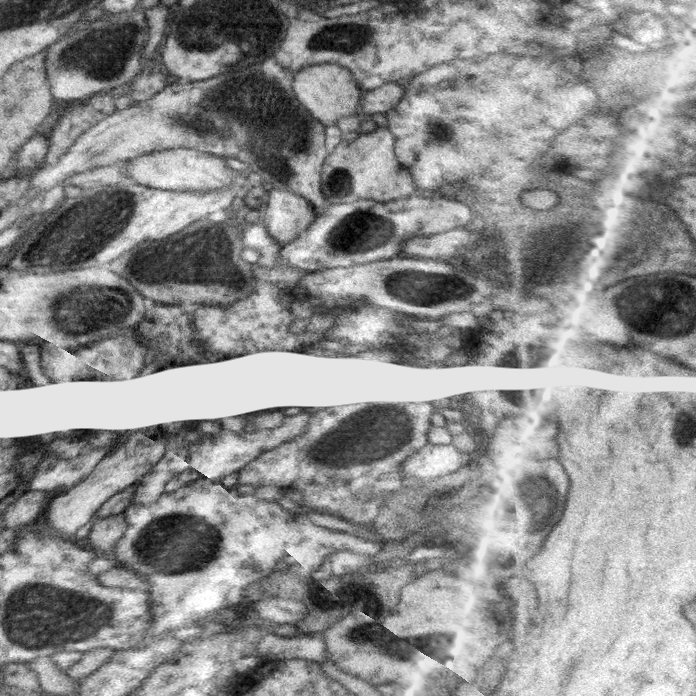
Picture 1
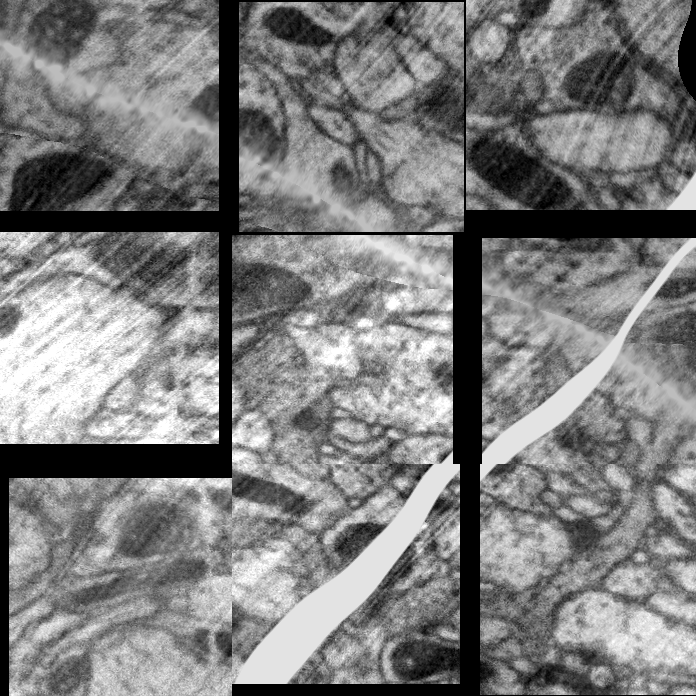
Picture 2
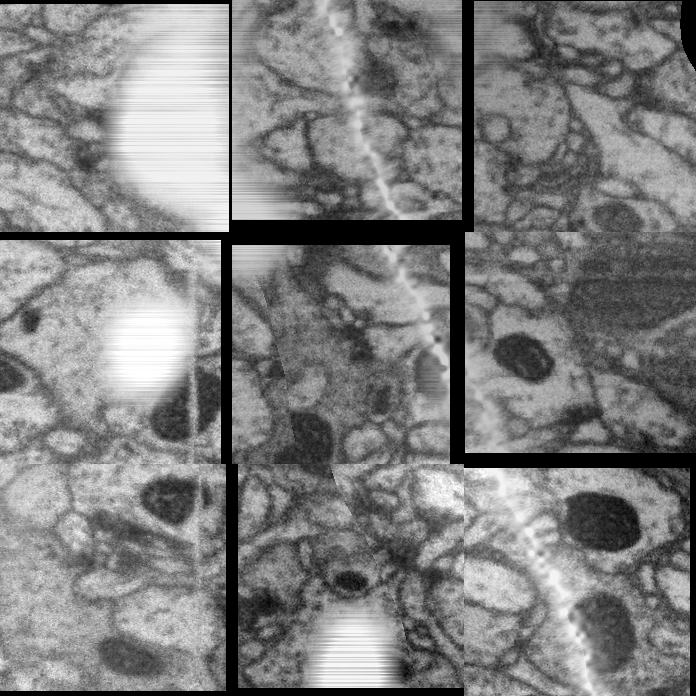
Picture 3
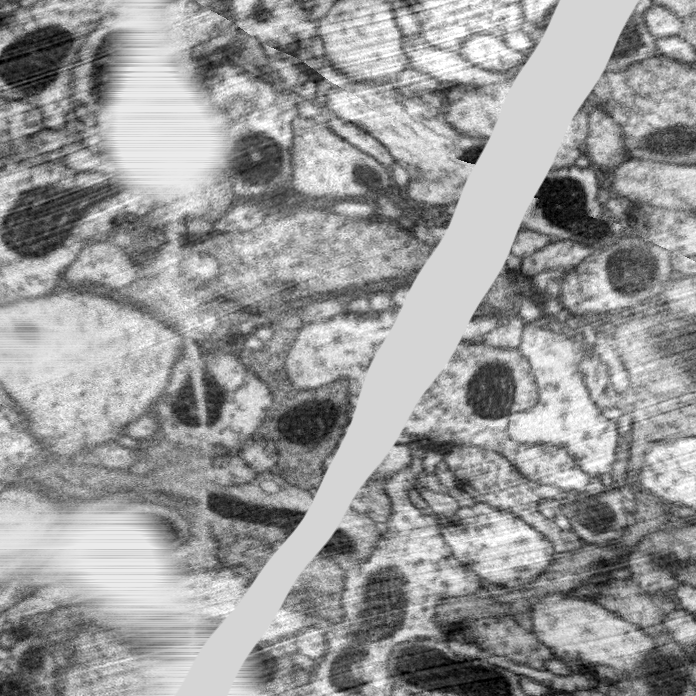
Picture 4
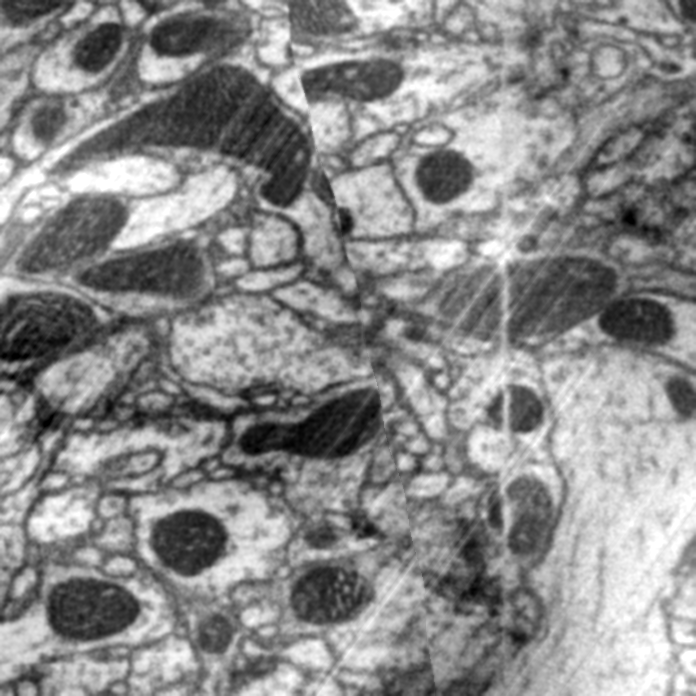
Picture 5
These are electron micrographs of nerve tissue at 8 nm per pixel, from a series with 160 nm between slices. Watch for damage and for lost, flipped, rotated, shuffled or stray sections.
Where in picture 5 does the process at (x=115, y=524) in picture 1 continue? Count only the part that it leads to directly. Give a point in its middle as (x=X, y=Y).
(x=115, y=538)

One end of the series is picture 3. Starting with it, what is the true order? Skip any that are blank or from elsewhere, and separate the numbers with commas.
3, 4, 2, 5, 1

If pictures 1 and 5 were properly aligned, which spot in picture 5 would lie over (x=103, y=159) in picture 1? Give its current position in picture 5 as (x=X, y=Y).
(x=79, y=170)

